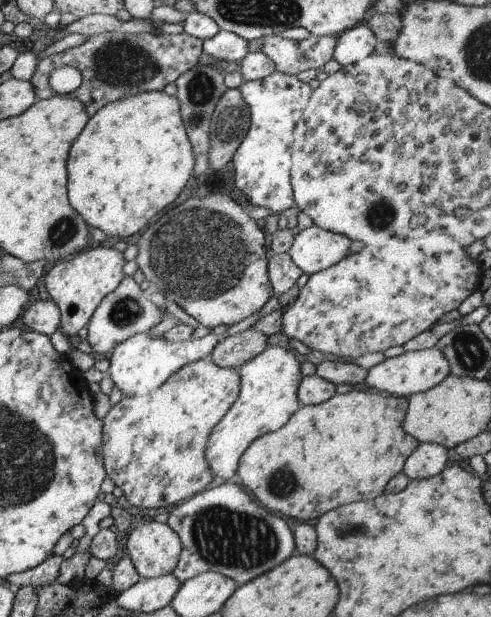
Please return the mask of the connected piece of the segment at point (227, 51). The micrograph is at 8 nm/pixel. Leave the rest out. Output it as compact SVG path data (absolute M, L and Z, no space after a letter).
M219 29L211 38L202 40L202 52L217 60L239 64L247 52L247 41L234 32Z

